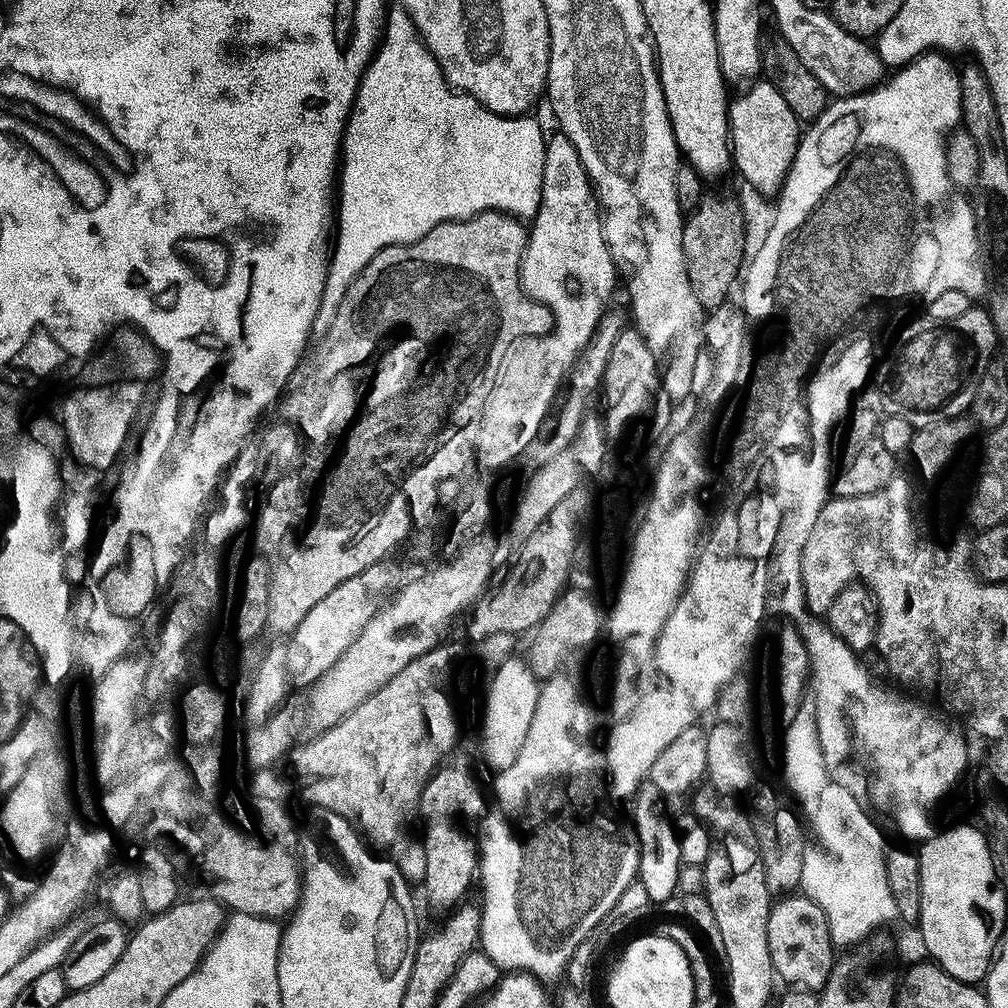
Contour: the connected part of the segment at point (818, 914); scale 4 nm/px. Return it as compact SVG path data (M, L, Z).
M803 894L777 899L768 915L768 945L775 975L797 989L820 990L828 982L834 963L834 945L822 910Z

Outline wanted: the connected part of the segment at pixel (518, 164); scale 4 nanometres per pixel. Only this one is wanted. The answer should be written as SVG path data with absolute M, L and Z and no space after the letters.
M402 6L393 7L391 11L387 13L386 23L382 28L382 39L376 49L375 56L372 57L372 61L368 63L368 69L364 71L364 77L360 79L360 89L356 94L356 100L352 103L352 113L348 115L348 124L344 127L344 142L342 145L342 163L338 168L338 215L334 220L334 247L330 252L330 263L328 265L328 279L325 282L323 300L320 303L320 311L316 314L316 320L314 323L314 332L317 337L322 338L330 330L330 326L334 322L334 318L338 314L338 306L342 306L342 298L346 294L346 290L350 290L350 286L354 282L354 278L358 278L358 274L362 274L362 270L366 270L366 266L370 266L370 262L374 258L378 258L378 254L382 254L382 250L390 250L391 248L397 248L403 244L413 244L418 242L422 238L426 238L426 234L430 234L430 230L434 230L438 226L443 224L449 224L455 220L469 220L475 216L482 215L483 212L502 212L506 216L515 216L517 220L521 222L531 222L535 220L538 210L542 206L542 194L544 193L544 167L546 166L546 154L548 153L548 140L544 132L540 129L540 124L536 120L531 120L531 115L525 114L522 116L500 116L497 112L491 112L489 108L482 102L478 102L474 97L467 96L464 92L458 92L456 89L451 88L444 78L444 72L438 66L438 62L434 58L434 54L431 50L424 45L424 40L420 37L420 31L416 29L416 23L412 21L408 11Z

